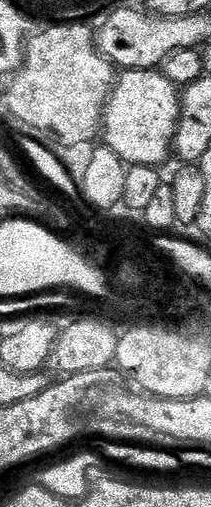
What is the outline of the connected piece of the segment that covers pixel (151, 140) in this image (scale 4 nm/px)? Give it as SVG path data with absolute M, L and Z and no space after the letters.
M130 68L116 77L113 92L105 103L104 147L115 150L126 165L161 166L173 152L173 138L181 117L181 92L160 70Z

